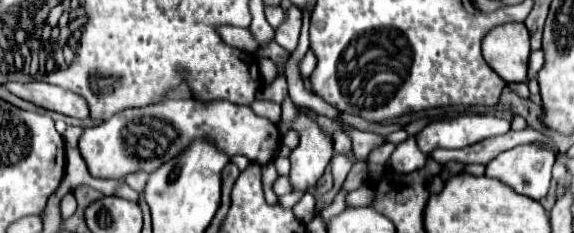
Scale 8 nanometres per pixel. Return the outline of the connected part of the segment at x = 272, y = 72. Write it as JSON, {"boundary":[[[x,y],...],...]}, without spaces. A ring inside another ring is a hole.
{"boundary":[[[262,58],[259,60],[259,70],[263,80],[266,83],[271,83],[276,78],[277,75],[277,66],[270,60]]]}

